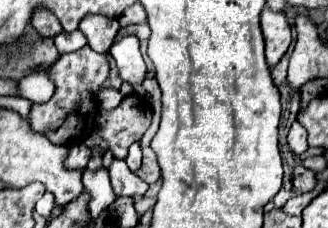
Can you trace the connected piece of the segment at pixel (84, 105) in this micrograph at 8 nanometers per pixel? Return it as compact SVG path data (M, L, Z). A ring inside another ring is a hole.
M84 46L78 52L62 54L48 68L34 68L32 72L44 72L54 82L56 90L48 102L32 104L30 114L28 114L28 122L32 130L46 134L52 144L78 144L80 134L84 140L94 130L94 118L98 112L96 96L100 88L104 86L104 82L108 80L108 74L110 74L108 60L110 60L110 52L98 54L90 50L90 46Z

